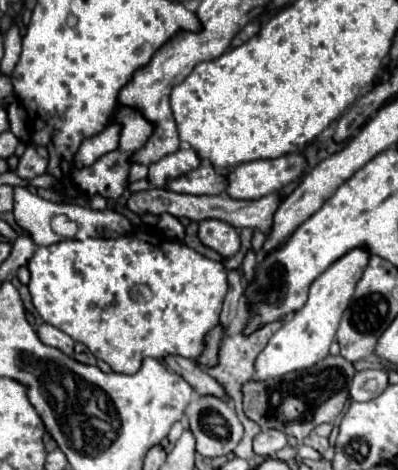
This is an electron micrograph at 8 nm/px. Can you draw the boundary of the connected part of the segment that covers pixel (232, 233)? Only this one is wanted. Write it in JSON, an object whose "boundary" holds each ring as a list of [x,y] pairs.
{"boundary":[[[221,220],[199,222],[199,240],[221,256],[233,256],[239,250],[239,232]]]}

